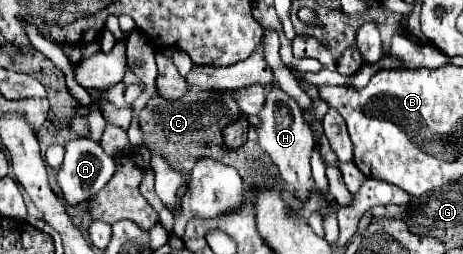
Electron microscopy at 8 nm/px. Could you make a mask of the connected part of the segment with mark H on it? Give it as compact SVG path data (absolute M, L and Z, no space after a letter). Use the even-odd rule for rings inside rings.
M271 87L265 107L259 115L263 119L263 127L259 129L259 143L261 143L263 151L279 167L279 175L283 177L287 189L291 189L299 201L307 201L313 191L309 159L311 159L311 153L315 147L315 141L313 141L311 129L305 125L305 121L301 117L301 107L279 87Z

